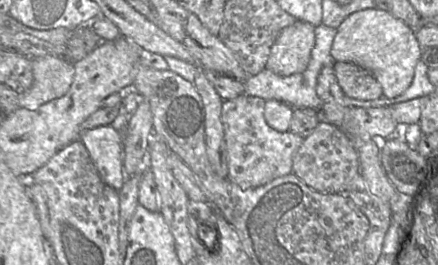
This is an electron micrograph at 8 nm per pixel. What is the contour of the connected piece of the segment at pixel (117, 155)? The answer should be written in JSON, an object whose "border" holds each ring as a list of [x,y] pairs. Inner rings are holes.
{"border":[[[111,125],[85,130],[80,141],[86,147],[104,183],[119,191],[126,178],[122,162],[122,135]]]}

